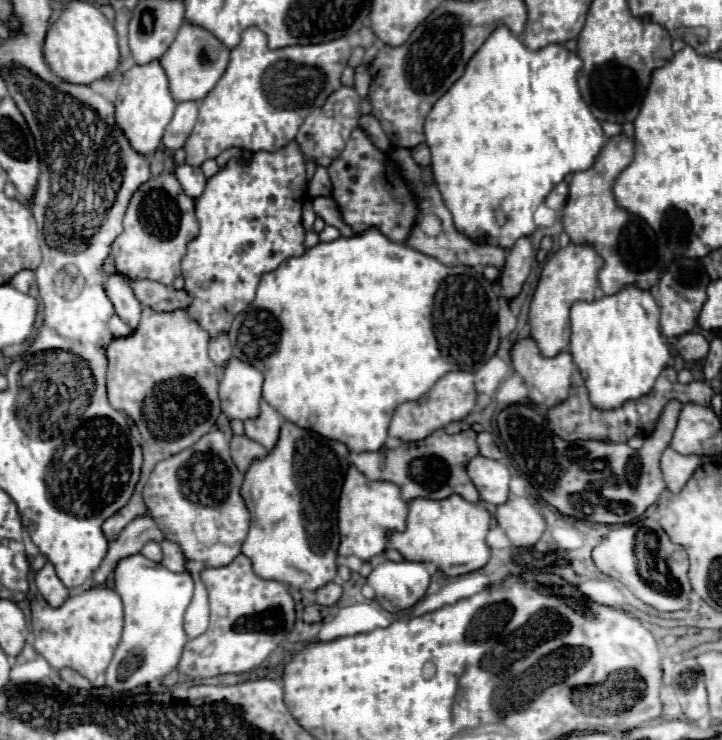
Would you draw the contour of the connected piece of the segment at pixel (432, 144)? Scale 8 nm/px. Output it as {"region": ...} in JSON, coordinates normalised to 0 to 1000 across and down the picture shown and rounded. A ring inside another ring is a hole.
{"region":[[[699,35],[688,38],[672,57],[669,62],[658,70],[658,76],[650,81],[644,100],[602,138],[602,143],[597,146],[597,151],[589,159],[589,195],[597,203],[597,230],[600,230],[600,241],[602,249],[611,259],[611,268],[616,273],[616,278],[622,281],[625,292],[627,292],[627,303],[633,308],[636,316],[641,316],[644,322],[663,327],[672,324],[672,330],[680,332],[691,332],[697,338],[708,338],[711,330],[719,322],[733,322],[741,314],[741,300],[738,300],[738,286],[744,284],[747,276],[752,276],[752,270],[758,268],[758,262],[788,235],[796,235],[802,230],[813,230],[821,224],[821,219],[827,216],[838,189],[835,189],[835,176],[832,168],[819,157],[819,149],[813,146],[813,141],[807,141],[807,132],[802,130],[802,119],[799,119],[799,95],[805,92],[805,81],[799,73],[785,70],[777,59],[760,59],[749,68],[733,68],[730,62],[724,62],[724,57],[719,51],[713,51]],[[686,284],[694,284],[699,289],[699,300],[691,303],[691,297],[686,295]]]}

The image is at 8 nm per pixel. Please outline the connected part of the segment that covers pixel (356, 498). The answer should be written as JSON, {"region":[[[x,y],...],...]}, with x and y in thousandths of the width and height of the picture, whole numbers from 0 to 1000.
{"region":[[[492,630],[483,632],[472,673],[470,673],[470,751],[494,751],[511,759],[519,751],[530,751],[539,738],[542,719],[558,719],[564,700],[564,678],[542,651],[514,651]]]}

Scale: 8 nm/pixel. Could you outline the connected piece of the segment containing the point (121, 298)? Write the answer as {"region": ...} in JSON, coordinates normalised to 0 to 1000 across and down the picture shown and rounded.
{"region":[[[157,370],[157,373],[148,376],[145,389],[148,389],[148,400],[154,403],[154,408],[159,414],[162,427],[173,438],[181,438],[181,443],[190,443],[193,441],[193,432],[195,432],[198,414],[193,411],[193,405],[187,405],[187,397],[181,392],[179,378],[173,373]]]}

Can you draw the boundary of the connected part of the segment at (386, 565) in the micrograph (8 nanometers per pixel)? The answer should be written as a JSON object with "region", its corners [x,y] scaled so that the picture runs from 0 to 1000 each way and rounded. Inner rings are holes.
{"region":[[[530,757],[508,778],[508,789],[519,797],[519,811],[536,827],[572,822],[591,800],[597,773],[586,759],[542,759]]]}

